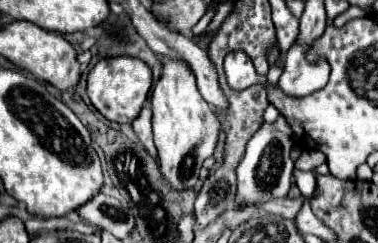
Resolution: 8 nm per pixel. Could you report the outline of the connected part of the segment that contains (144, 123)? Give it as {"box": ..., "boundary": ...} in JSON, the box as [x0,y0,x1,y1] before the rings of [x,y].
{"box":[132,102,156,154],"boundary":[[[146,102],[146,106],[142,108],[140,116],[132,122],[132,128],[138,136],[138,140],[142,142],[142,146],[148,150],[148,154],[156,154],[156,146],[152,140],[152,110],[150,110],[150,102]]]}

